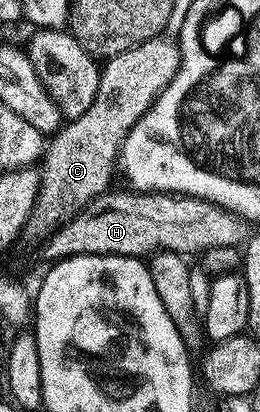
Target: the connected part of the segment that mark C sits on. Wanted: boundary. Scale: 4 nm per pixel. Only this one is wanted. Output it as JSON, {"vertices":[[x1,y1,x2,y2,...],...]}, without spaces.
{"vertices":[[172,36,152,37,119,55,108,58,100,66,101,78,99,91,95,91,95,99,91,99,91,107,83,111,83,115,66,120,64,125,46,144,43,160,40,162,41,186,35,199,35,207,24,232,33,237,43,239,64,221,69,221,85,206,91,204,99,194,110,188,109,180,113,177,113,169,118,168,121,148,127,135,141,121,141,116,148,113,158,95,171,83,171,79,181,66,181,46]]}

